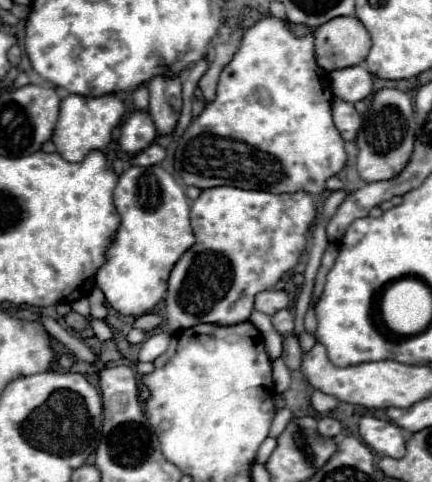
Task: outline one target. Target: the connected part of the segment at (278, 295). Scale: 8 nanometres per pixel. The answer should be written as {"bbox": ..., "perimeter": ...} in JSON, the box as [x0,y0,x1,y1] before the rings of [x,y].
{"bbox":[256,290,288,316],"perimeter":[[[264,290],[256,296],[256,310],[274,316],[278,310],[288,308],[288,296],[282,290]]]}

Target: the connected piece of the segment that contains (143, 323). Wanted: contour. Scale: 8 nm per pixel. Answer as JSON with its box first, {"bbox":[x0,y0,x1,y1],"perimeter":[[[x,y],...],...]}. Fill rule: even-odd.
{"bbox":[134,314,164,330],"perimeter":[[[142,314],[136,318],[134,322],[134,328],[140,328],[140,330],[154,330],[154,328],[160,328],[164,324],[164,316],[162,314]]]}

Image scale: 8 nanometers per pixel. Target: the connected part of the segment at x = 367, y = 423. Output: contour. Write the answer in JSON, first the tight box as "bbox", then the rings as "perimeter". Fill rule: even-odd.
{"bbox":[358,416,406,458],"perimeter":[[[362,416],[358,426],[362,440],[380,456],[402,458],[406,454],[406,434],[400,426],[374,416]]]}

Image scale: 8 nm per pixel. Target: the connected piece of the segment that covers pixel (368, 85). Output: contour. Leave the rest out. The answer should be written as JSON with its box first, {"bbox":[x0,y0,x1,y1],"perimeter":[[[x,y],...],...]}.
{"bbox":[330,66,372,104],"perimeter":[[[362,66],[334,70],[330,72],[330,80],[334,96],[350,104],[364,100],[372,92],[372,74]]]}

